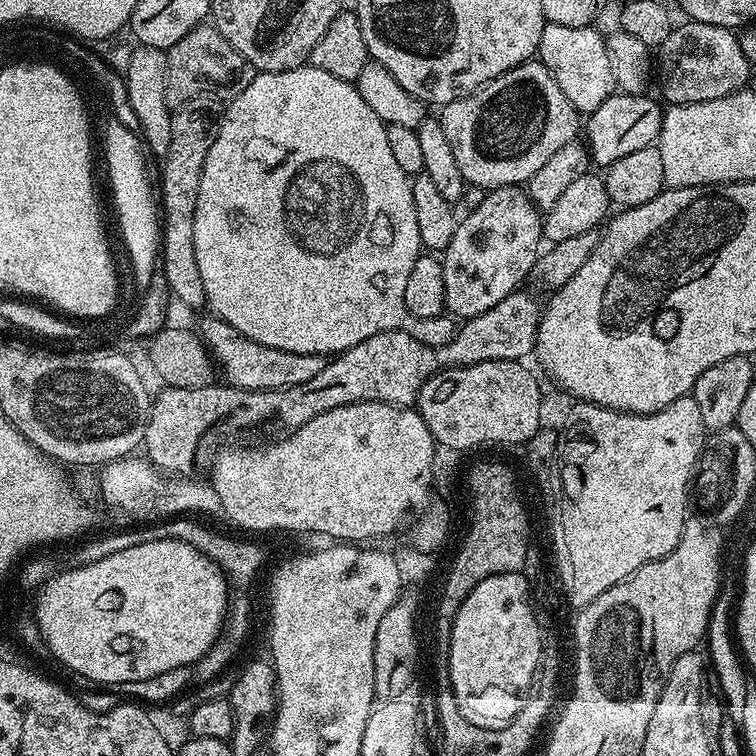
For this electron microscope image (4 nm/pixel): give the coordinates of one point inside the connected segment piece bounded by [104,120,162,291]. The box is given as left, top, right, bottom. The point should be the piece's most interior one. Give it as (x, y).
(135, 201)

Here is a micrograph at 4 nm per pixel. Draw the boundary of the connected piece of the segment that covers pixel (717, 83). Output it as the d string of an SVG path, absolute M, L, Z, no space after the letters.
M688 20L684 24L677 23L672 33L662 42L658 49L658 74L660 70L660 92L668 104L693 104L694 102L710 102L710 98L726 98L726 94L734 94L745 87L750 65L746 54L742 54L739 35L733 29L722 26L710 26L697 20Z

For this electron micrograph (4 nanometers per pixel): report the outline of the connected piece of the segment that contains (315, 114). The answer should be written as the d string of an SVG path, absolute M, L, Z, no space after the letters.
M311 66L286 70L285 72L257 72L255 78L250 82L250 86L246 86L246 90L242 90L242 94L238 94L233 100L227 101L220 117L220 126L216 130L216 137L210 146L210 154L206 154L206 166L202 166L202 182L198 186L198 206L194 210L194 258L198 258L198 270L202 273L202 286L204 287L204 299L207 307L209 309L212 307L216 311L213 313L219 319L225 320L227 324L234 326L234 330L238 330L246 338L250 338L262 346L274 346L274 350L290 350L290 354L318 354L328 358L333 354L350 350L350 346L358 346L358 342L366 342L366 338L374 338L374 334L382 334L383 332L402 332L424 345L431 346L431 348L440 348L443 345L448 345L456 336L457 321L448 314L441 314L434 318L418 318L410 313L410 310L406 310L406 302L404 301L406 298L406 278L410 278L410 270L421 255L422 245L418 234L418 218L414 215L412 181L404 173L402 166L398 166L394 154L390 151L390 141L386 139L386 125L378 118L378 114L374 114L374 110L370 110L370 106L366 106L366 102L362 102L362 94L358 94L355 83L342 78L334 78L334 74L326 74L326 70L318 70Z

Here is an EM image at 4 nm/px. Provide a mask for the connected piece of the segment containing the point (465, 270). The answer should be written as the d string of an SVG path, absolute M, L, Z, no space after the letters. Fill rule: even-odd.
M520 186L485 191L482 202L478 202L478 206L471 208L467 214L469 216L465 220L463 217L457 223L454 238L450 238L450 246L446 246L442 253L442 278L446 286L444 306L456 318L486 314L486 310L498 306L502 298L517 291L523 285L520 283L531 277L532 267L536 265L536 258L542 251L544 234L542 213Z

